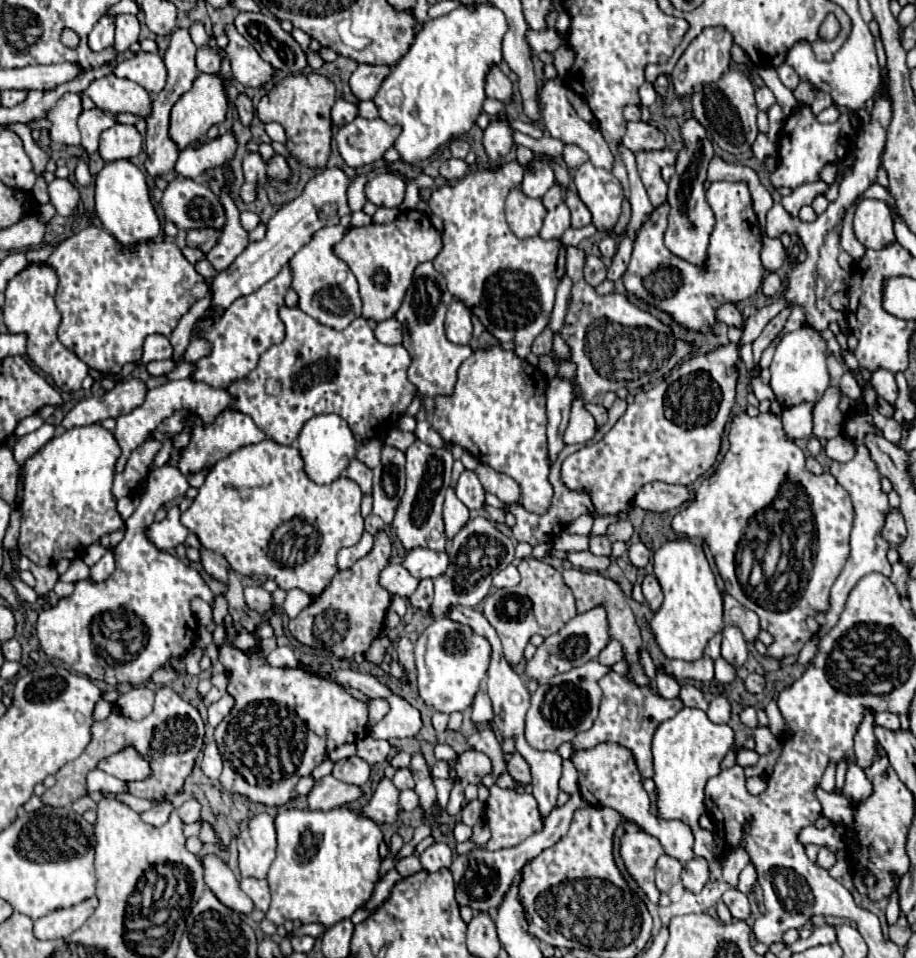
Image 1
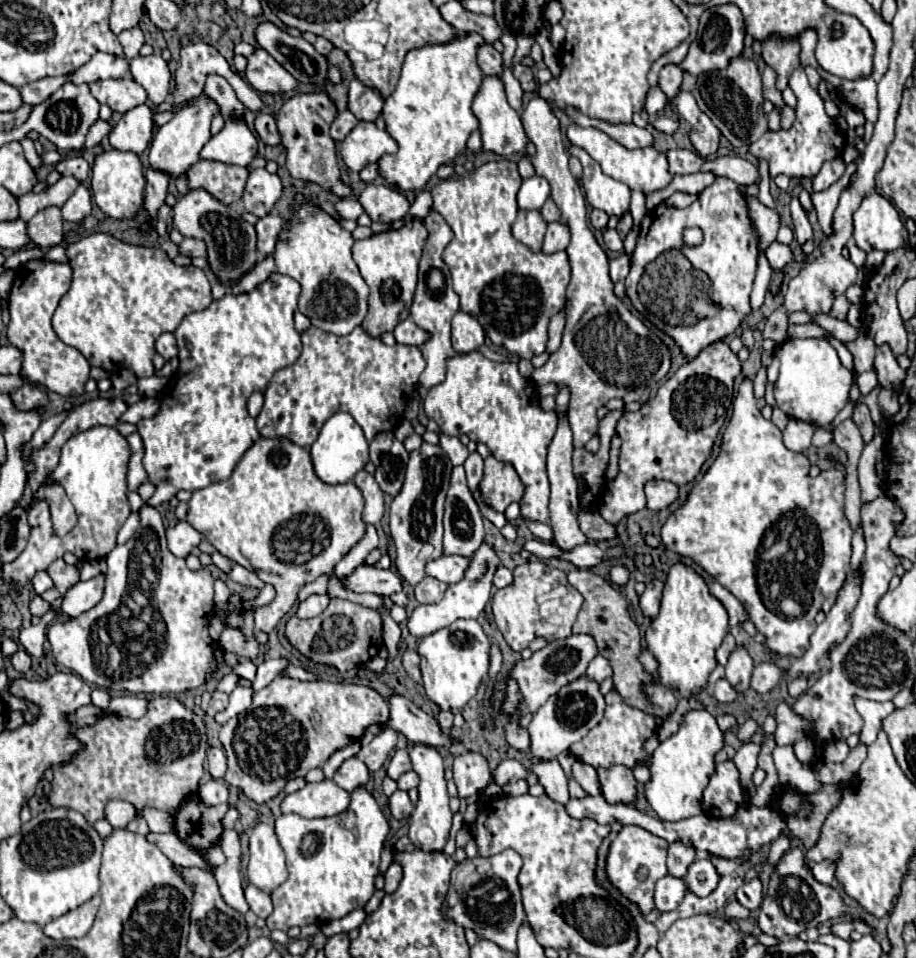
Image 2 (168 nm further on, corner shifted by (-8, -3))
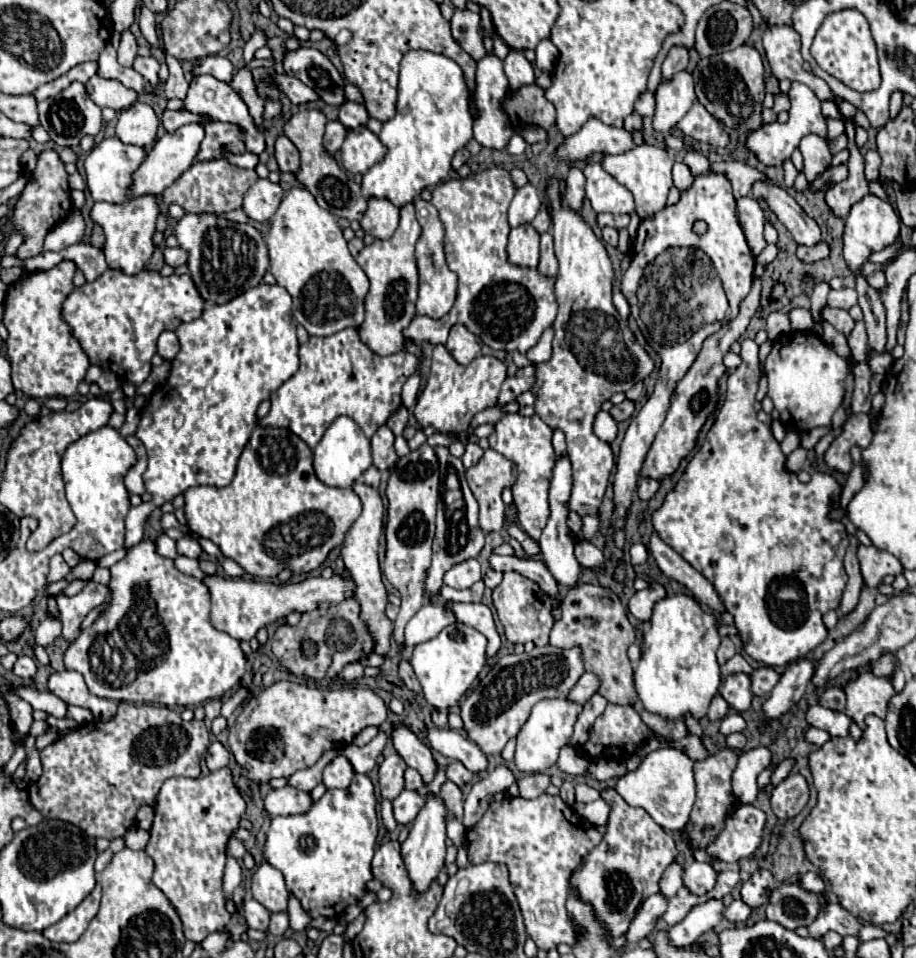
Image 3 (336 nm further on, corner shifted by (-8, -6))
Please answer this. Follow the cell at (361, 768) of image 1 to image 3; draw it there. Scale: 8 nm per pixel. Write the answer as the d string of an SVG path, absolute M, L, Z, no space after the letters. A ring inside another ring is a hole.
M335 757L323 771L323 783L329 787L329 789L347 789L353 781L353 765L343 757Z

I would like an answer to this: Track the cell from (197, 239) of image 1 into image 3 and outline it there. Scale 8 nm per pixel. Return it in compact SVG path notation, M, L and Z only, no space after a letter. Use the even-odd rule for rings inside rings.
M167 247L165 249L165 263L171 265L171 267L179 267L179 265L187 263L187 257L189 257L189 253L185 249L181 249L181 247L175 247L175 249Z

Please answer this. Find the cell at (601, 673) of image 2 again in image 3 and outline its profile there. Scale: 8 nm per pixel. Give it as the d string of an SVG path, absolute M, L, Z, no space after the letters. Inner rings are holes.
M583 673L581 675L581 679L577 681L577 685L573 687L573 691L567 695L569 699L573 699L575 703L585 703L585 701L589 701L591 699L591 695L593 693L597 693L597 689L599 689L599 685L601 685L601 679L597 677L597 675L593 675L593 673Z

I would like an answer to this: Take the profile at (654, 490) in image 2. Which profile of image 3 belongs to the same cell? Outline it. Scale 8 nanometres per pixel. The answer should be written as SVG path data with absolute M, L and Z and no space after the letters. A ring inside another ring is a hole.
M639 479L639 485L637 485L639 499L649 501L651 497L655 497L657 491L659 491L659 481L655 481L655 479Z

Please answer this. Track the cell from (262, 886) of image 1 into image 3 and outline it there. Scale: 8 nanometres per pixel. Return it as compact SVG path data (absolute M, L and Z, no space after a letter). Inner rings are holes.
M253 897L245 899L245 919L251 929L261 929L265 931L269 927L269 911Z

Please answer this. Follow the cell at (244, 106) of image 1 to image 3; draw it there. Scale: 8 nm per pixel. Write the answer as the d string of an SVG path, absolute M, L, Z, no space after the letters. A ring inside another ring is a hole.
M279 135L275 139L275 159L277 159L281 171L295 173L299 167L299 151L285 135Z

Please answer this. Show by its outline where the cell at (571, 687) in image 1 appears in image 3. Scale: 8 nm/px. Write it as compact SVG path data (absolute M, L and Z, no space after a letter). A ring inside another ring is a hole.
M543 699L539 701L527 723L521 727L517 735L517 751L515 751L515 765L523 773L539 773L549 769L557 763L559 751L569 743L573 735L573 725L577 723L579 715L583 711L583 705L569 701L569 699Z

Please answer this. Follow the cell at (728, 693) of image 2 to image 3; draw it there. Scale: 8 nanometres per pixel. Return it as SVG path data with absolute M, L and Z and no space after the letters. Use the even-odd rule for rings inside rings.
M715 695L715 699L713 699L711 705L709 705L707 717L709 717L711 721L717 721L717 719L723 719L723 717L727 715L727 711L729 711L729 703L727 703L721 695Z

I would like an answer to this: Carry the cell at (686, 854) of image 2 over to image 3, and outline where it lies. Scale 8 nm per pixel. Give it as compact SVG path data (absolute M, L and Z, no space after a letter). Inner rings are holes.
M673 861L673 863L665 869L665 873L663 873L663 877L661 877L661 893L663 893L665 897L673 897L673 895L683 887L681 875L683 875L683 867L679 865L679 861Z

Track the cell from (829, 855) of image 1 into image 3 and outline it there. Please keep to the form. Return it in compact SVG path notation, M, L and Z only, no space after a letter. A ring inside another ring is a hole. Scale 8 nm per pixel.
M809 871L801 877L801 887L805 887L807 891L813 891L813 893L823 893L825 883L817 871Z

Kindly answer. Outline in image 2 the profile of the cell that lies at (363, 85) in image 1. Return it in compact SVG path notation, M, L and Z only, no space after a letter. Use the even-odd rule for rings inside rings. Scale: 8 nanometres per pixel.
M357 78L349 84L349 100L347 108L353 112L357 120L375 120L381 114L383 98L377 90L363 86Z

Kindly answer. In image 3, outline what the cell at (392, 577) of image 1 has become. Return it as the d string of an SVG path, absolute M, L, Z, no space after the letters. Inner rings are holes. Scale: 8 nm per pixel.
M335 573L331 579L323 577L307 577L301 583L265 583L265 581L245 581L245 579L223 579L211 575L203 581L211 591L211 625L219 631L229 633L233 639L251 641L261 627L267 627L271 621L289 615L291 611L313 611L313 609L329 609L349 597L355 597L357 583L351 577L343 577Z

